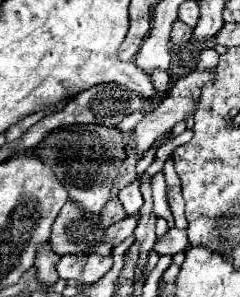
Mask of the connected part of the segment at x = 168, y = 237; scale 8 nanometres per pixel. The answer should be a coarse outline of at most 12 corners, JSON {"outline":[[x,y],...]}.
{"outline":[[170,229],[154,245],[158,255],[186,251],[184,229]]}

